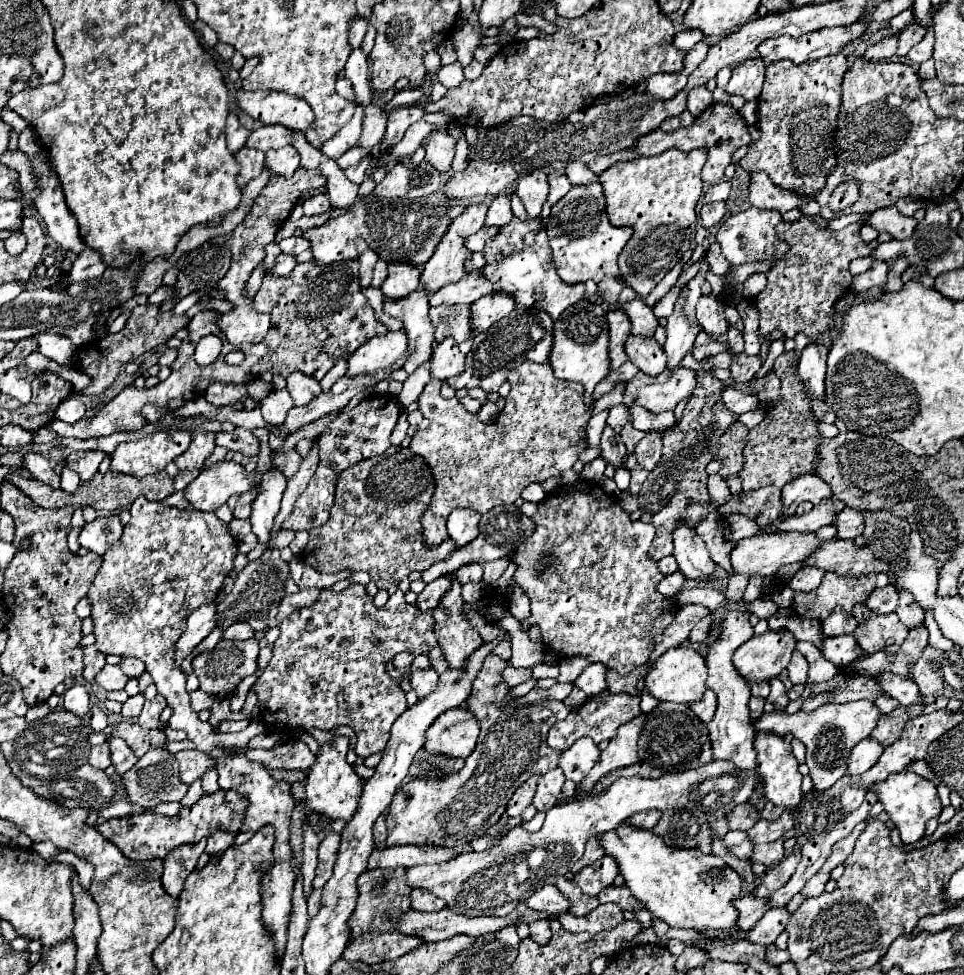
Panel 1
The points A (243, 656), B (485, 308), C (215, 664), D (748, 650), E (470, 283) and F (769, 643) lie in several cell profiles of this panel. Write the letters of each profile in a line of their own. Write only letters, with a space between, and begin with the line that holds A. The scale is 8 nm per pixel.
A C
B
D F
E

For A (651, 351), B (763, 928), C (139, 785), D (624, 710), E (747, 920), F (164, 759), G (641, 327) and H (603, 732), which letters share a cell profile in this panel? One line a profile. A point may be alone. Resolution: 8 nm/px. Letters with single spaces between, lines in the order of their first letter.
A
B
C F
D H
E
G

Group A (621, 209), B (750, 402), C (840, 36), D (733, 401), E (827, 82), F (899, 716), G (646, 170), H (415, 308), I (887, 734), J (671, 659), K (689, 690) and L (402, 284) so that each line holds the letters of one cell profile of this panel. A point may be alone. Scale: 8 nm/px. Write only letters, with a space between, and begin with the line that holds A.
A G
B D
C
E
F I
H
J K
L

